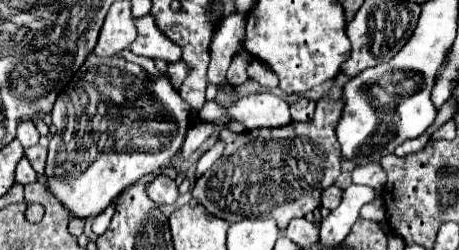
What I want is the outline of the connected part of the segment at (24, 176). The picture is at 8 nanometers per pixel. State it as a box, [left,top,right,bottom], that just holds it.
[16,155,38,185]

